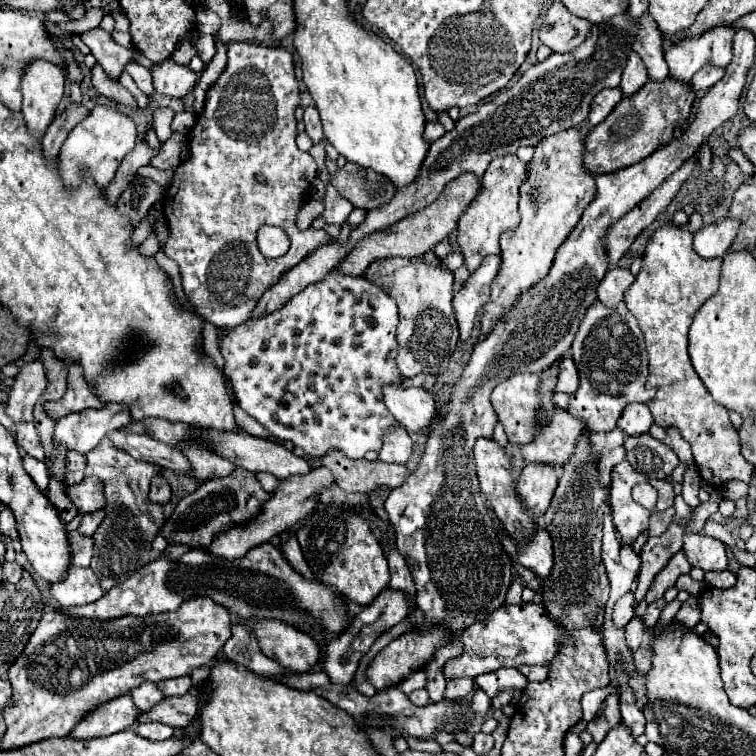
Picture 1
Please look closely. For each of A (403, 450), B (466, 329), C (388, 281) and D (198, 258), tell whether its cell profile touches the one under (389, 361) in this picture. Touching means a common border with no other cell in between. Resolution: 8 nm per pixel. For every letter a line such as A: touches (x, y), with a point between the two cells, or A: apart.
A: touches (386, 435)
B: apart
C: touches (398, 319)
D: touches (240, 323)

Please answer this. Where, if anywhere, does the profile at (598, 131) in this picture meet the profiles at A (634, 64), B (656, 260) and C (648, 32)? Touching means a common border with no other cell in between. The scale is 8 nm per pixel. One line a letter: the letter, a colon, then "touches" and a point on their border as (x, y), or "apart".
A: touches (638, 89)
B: apart
C: touches (660, 79)

